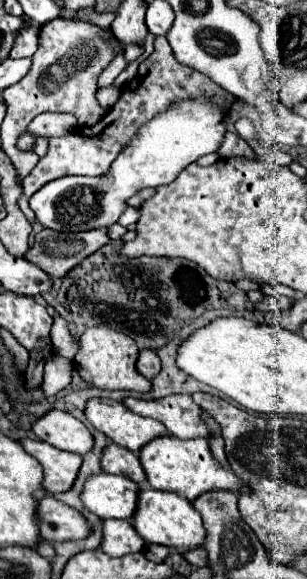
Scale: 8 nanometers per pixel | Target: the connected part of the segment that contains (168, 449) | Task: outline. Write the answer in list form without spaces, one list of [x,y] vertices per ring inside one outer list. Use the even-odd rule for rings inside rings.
[[[176,436],[156,438],[154,442],[148,442],[140,450],[140,460],[148,476],[148,486],[152,490],[174,492],[190,502],[210,490],[230,490],[240,494],[244,488],[244,484],[236,478],[232,470],[218,464],[214,454],[210,452],[208,440],[204,438],[196,438],[196,440],[180,440]]]

